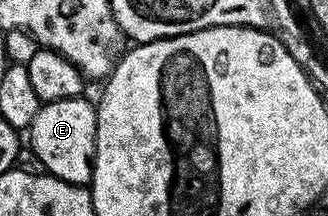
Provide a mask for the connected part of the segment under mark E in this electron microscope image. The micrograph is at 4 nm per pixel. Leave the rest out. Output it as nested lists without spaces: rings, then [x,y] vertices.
[[[86,97],[61,99],[43,103],[28,128],[30,147],[43,163],[45,170],[69,183],[89,184],[94,175],[94,146],[96,145],[96,121],[98,113],[93,102]]]

